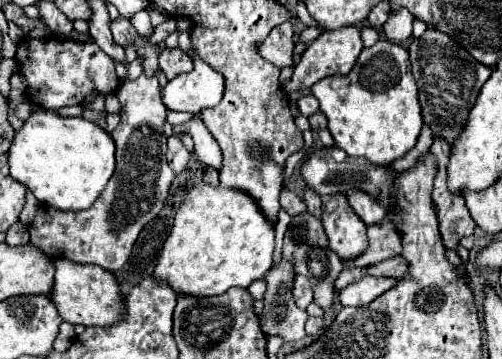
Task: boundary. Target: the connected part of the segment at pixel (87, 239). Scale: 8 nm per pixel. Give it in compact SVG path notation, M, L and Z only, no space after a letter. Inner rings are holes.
M141 75L135 81L125 81L123 85L119 85L115 95L121 101L121 113L119 113L121 123L111 133L117 145L117 169L115 169L115 177L111 177L111 181L107 183L107 189L103 189L103 197L99 197L99 201L95 201L95 205L83 213L59 211L43 205L35 215L35 223L29 225L31 243L41 251L45 251L47 255L67 257L75 263L99 263L107 271L119 271L129 261L139 233L163 209L163 199L167 199L169 185L175 177L165 157L167 135L163 133L163 125L165 125L167 107L161 101L159 83L155 81L155 77Z

